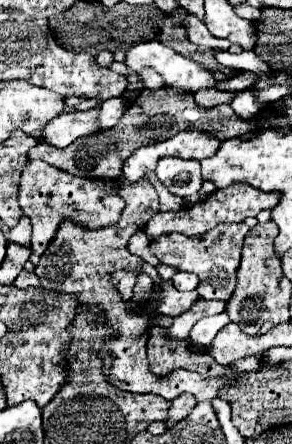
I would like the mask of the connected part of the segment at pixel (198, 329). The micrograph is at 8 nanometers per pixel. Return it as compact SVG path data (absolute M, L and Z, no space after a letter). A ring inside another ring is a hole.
M219 313L219 315L213 315L213 317L205 317L205 319L201 319L193 327L191 341L197 347L209 347L209 343L215 339L215 335L219 333L219 329L223 329L227 323L229 323L227 313Z

